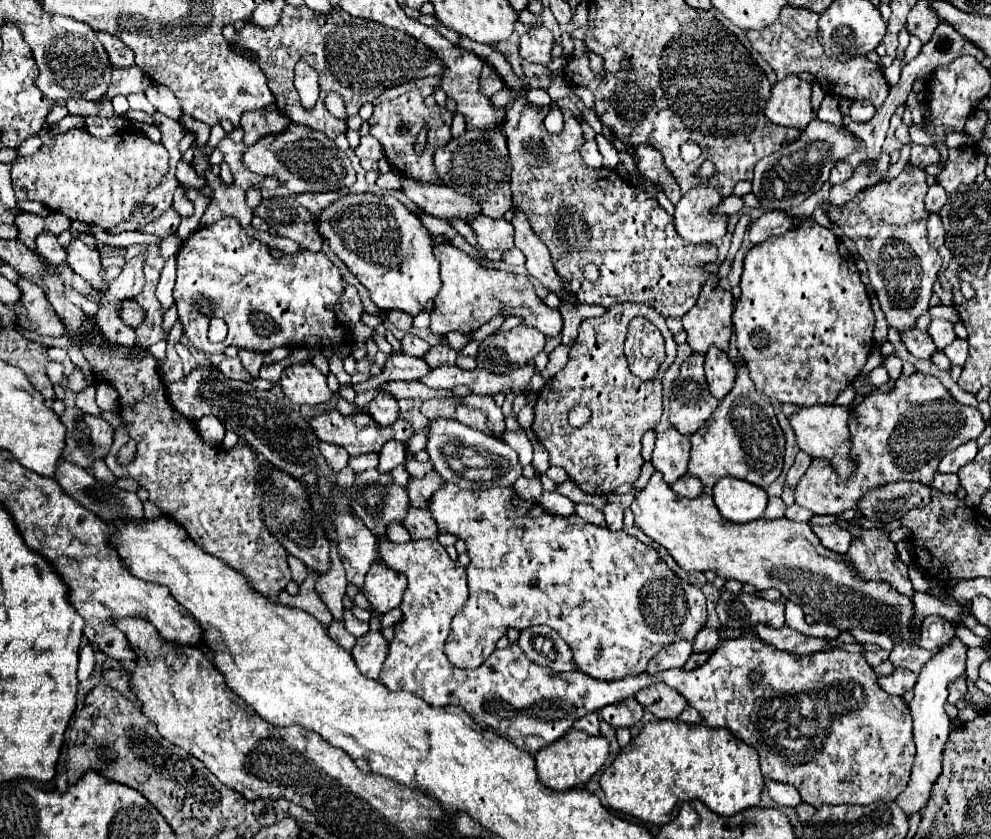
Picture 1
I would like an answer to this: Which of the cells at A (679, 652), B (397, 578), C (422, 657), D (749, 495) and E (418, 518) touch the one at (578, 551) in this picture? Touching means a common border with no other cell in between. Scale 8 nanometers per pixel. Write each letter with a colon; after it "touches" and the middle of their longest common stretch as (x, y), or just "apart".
A: touches (666, 648)
B: apart
C: touches (450, 630)
D: apart
E: touches (434, 520)

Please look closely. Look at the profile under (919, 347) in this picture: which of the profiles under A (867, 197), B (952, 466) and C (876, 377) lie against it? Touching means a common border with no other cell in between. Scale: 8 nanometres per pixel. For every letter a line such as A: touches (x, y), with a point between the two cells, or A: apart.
A: touches (908, 330)
B: apart
C: apart

